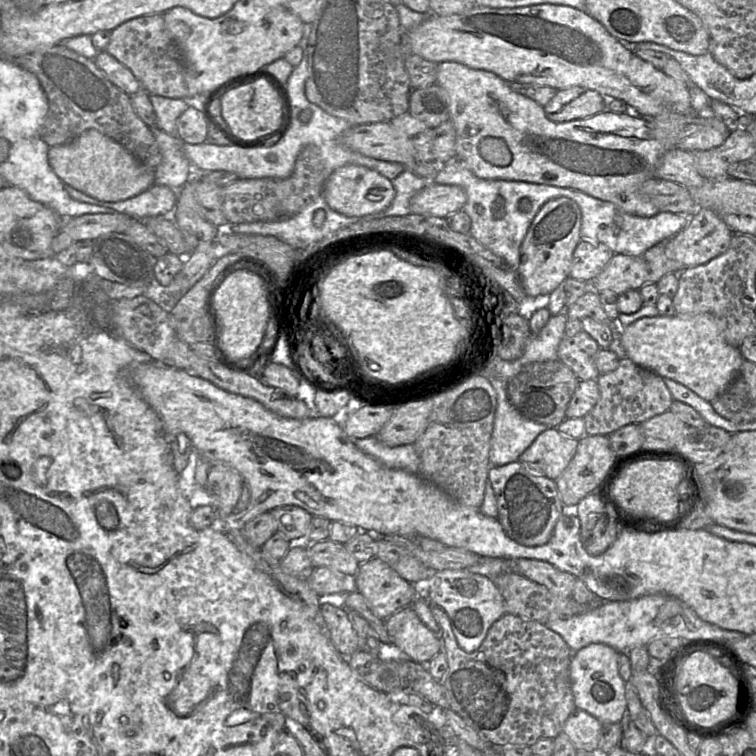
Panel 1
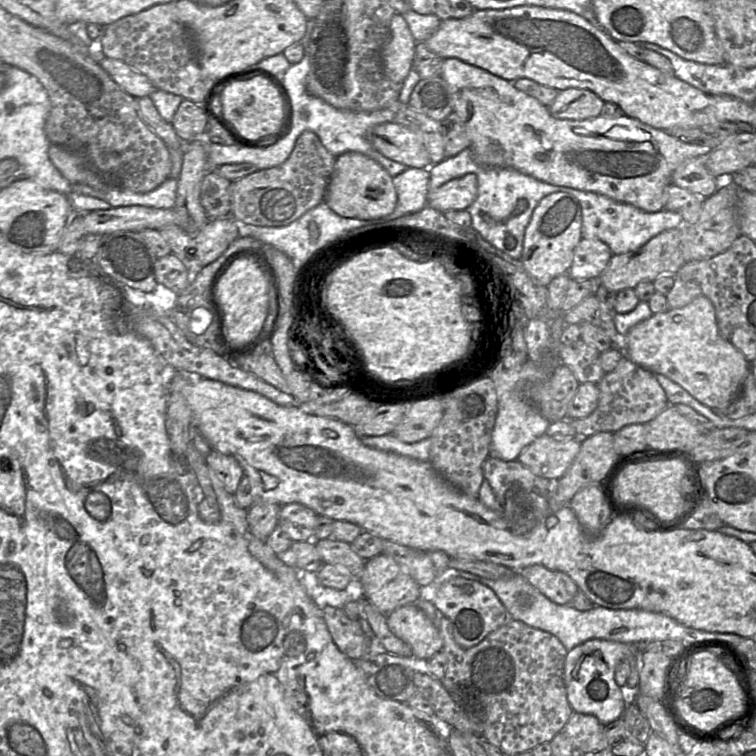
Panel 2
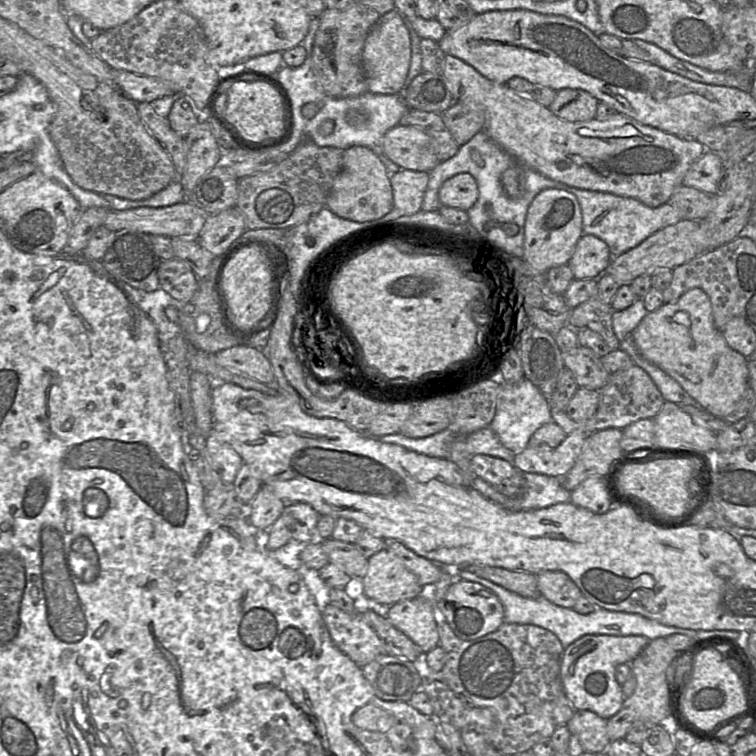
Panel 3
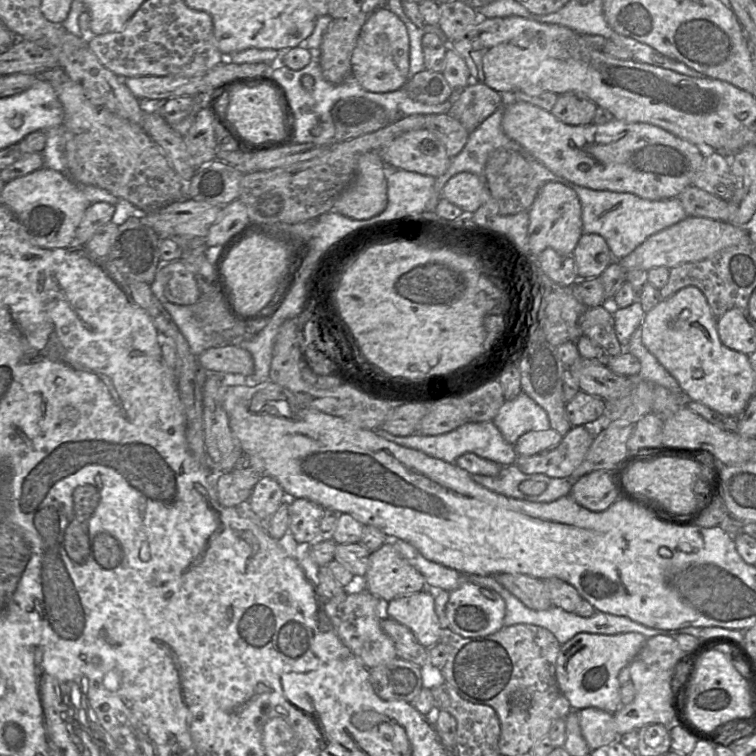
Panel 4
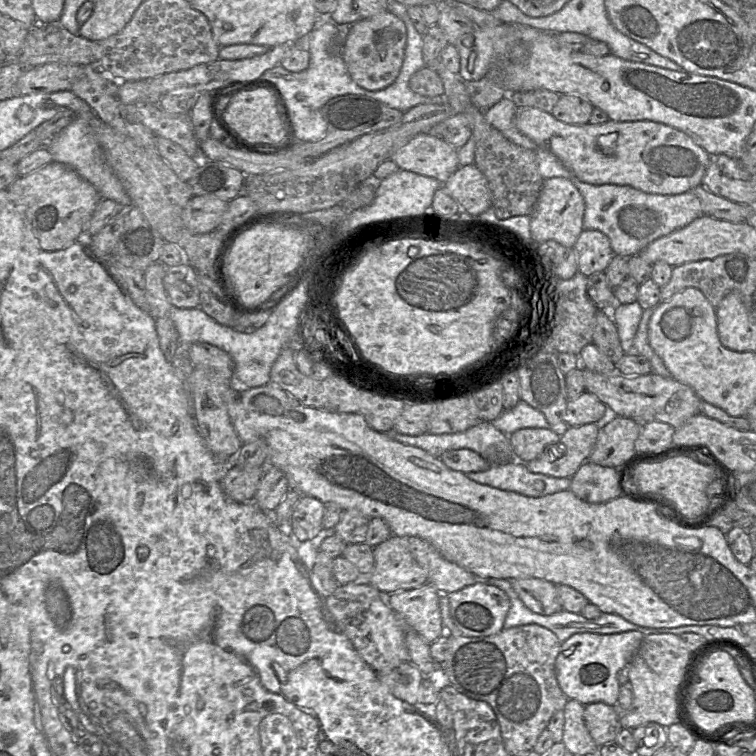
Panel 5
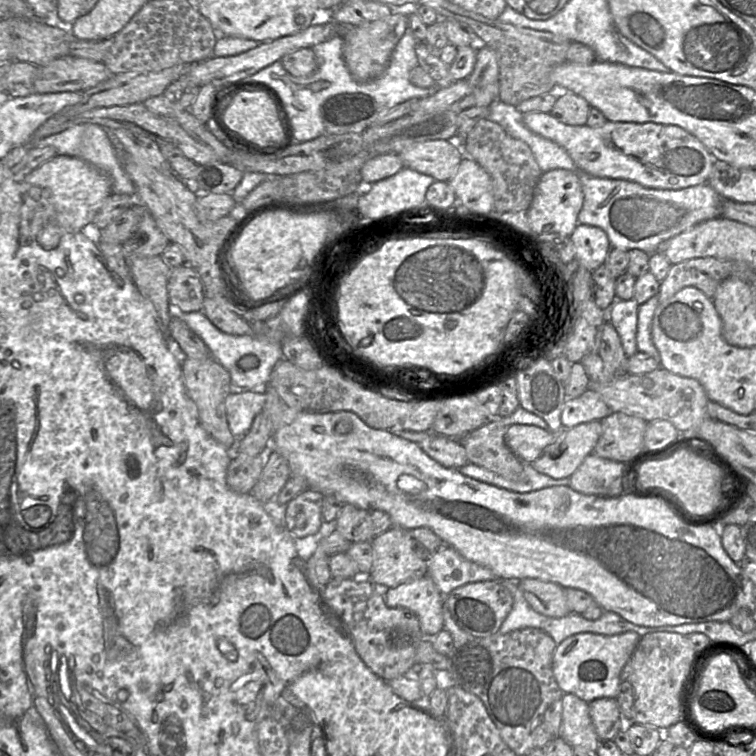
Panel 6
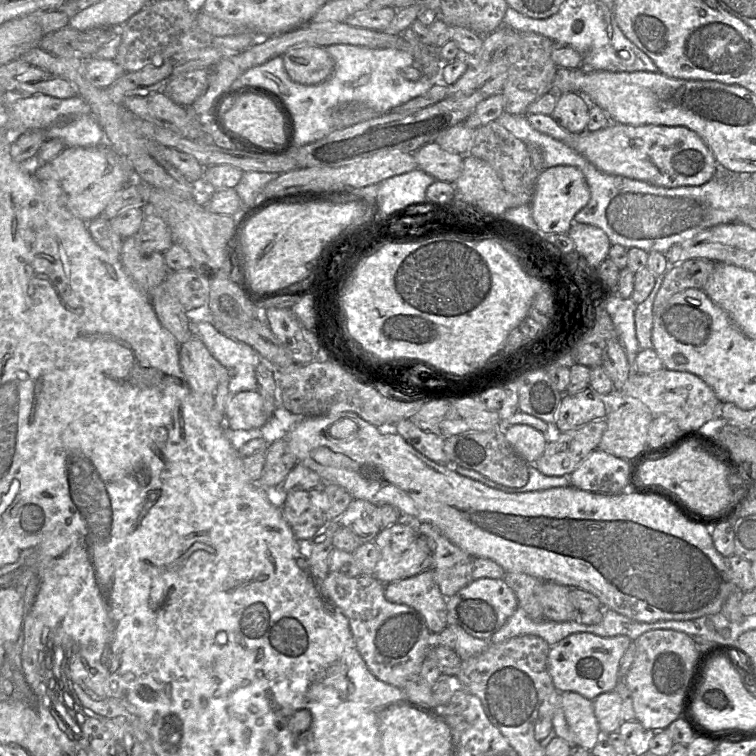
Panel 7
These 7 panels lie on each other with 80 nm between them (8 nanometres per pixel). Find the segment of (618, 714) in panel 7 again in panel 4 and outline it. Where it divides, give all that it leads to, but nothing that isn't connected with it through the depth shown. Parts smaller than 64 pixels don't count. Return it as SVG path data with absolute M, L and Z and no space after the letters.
M587 707L579 710L578 716L583 738L590 750L608 746L618 740L613 713L596 707Z

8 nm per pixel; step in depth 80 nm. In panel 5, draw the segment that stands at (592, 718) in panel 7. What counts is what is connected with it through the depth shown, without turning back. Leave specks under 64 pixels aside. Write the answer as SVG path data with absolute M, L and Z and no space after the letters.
M568 699L564 707L564 729L562 742L572 754L588 755L598 746L592 739L585 721L585 705L575 699Z

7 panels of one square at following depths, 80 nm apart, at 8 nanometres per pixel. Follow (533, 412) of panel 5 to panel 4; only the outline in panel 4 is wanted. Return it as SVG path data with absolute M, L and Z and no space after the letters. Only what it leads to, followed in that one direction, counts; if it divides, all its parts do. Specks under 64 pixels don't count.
M523 392L505 400L492 421L512 445L528 431L551 428L547 412Z

